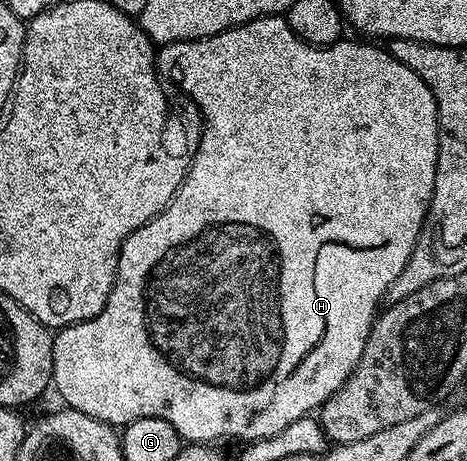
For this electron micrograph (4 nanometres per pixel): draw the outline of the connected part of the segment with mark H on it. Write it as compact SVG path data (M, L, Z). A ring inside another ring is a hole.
M266 16L266 17L263 17L263 18L255 18L255 19L253 19L253 21L252 21L252 22L247 22L247 23L245 23L245 25L243 25L243 26L232 26L232 27L231 27L231 28L230 28L230 29L229 29L229 30L224 30L224 31L223 31L223 32L219 32L219 33L218 33L218 34L216 34L216 35L215 35L215 36L207 36L207 37L206 37L206 38L196 38L196 39L195 39L195 40L191 40L191 41L190 41L190 42L166 42L166 43L164 43L164 45L162 45L162 46L161 46L161 47L160 47L160 49L158 49L158 50L157 50L157 51L156 51L156 55L157 55L157 68L158 68L158 71L160 71L160 73L161 73L161 74L162 74L162 75L164 75L164 77L165 77L165 78L166 78L166 79L168 79L168 78L167 78L167 77L169 77L169 78L170 78L170 80L171 80L171 81L173 81L173 82L174 82L174 84L175 84L175 85L177 85L177 86L178 86L178 88L179 88L179 89L181 89L181 90L178 90L178 91L180 91L180 93L181 93L181 94L182 94L182 95L185 95L185 96L188 96L188 97L190 97L190 98L192 98L192 99L193 99L193 102L194 102L194 103L195 103L195 105L196 105L196 106L197 106L197 111L199 111L199 112L200 112L200 114L201 114L201 139L200 139L200 140L199 140L199 144L198 144L198 145L197 145L197 151L196 151L196 152L195 152L195 156L194 156L194 157L193 157L193 162L192 162L192 163L191 163L191 165L190 165L190 166L189 166L189 171L188 171L188 172L186 172L186 173L185 173L185 178L184 178L184 180L182 180L182 181L181 181L181 186L180 186L180 187L179 187L179 188L178 188L178 189L177 189L177 191L176 191L176 192L175 192L175 196L174 196L174 197L173 197L173 199L172 199L172 200L171 200L171 201L170 201L170 202L169 202L169 203L167 203L167 204L166 204L166 206L165 206L165 208L164 208L164 210L162 210L162 211L161 211L161 213L160 213L160 214L158 214L158 215L157 215L157 217L155 217L155 218L153 218L153 219L151 219L151 220L150 220L150 221L149 221L149 223L148 223L148 224L146 224L146 225L145 225L145 226L141 226L141 227L139 227L139 229L138 229L138 230L136 230L136 231L135 231L135 232L131 232L131 236L127 236L127 240L126 240L126 241L125 241L125 243L124 243L124 244L123 244L123 248L122 248L122 249L121 249L121 255L120 255L120 256L119 256L119 260L118 260L118 261L117 261L117 275L116 275L116 276L115 276L115 280L114 280L114 281L113 281L113 287L112 287L112 288L111 288L111 292L110 292L110 293L109 293L109 295L108 295L108 296L107 296L107 300L106 300L106 301L105 301L105 306L104 306L104 307L103 307L103 309L101 309L101 311L99 311L99 313L98 313L98 314L97 314L97 315L95 315L95 317L93 317L93 318L92 318L92 319L91 319L91 320L87 320L87 321L86 321L86 322L76 322L76 323L75 323L75 325L73 325L73 326L62 326L62 327L60 327L60 329L58 329L58 330L57 330L57 331L56 331L56 333L54 333L54 334L53 334L53 380L52 380L52 383L51 383L51 386L52 386L52 389L53 389L53 390L54 390L54 391L55 391L55 390L56 390L56 389L57 389L57 390L58 390L58 392L59 392L59 393L61 393L61 398L62 398L62 400L63 400L63 401L65 401L65 402L62 402L62 403L64 403L64 405L65 405L65 406L66 406L66 407L68 407L68 409L70 409L70 410L78 410L78 411L79 411L79 412L83 412L83 413L84 413L84 414L86 414L86 415L87 415L87 416L95 416L95 420L103 420L103 421L104 421L104 422L107 422L107 423L109 423L109 425L110 425L110 426L112 426L112 427L114 427L114 428L124 428L124 427L126 427L126 426L128 426L128 425L129 425L129 423L130 423L130 422L134 422L134 421L135 421L135 420L139 420L139 419L140 419L140 418L158 418L158 419L159 419L159 420L167 420L167 424L171 424L171 425L172 425L172 426L173 426L173 427L174 427L174 428L175 428L175 432L179 432L179 436L180 436L180 437L181 437L181 439L182 439L182 440L184 440L184 441L185 441L185 442L186 442L186 443L189 443L189 444L221 444L221 441L225 441L225 442L229 442L229 441L231 441L231 440L232 440L232 438L238 438L238 440L239 440L239 441L238 441L238 443L241 443L241 444L248 444L248 443L250 443L250 442L254 442L254 441L255 441L255 440L259 440L259 439L260 439L260 438L266 438L266 437L267 437L267 436L275 436L275 432L283 432L283 428L287 428L287 424L295 424L295 420L299 420L299 419L300 419L300 418L304 418L304 417L306 417L306 416L309 416L309 415L312 415L312 414L313 414L313 413L314 413L314 411L316 411L316 410L317 410L317 409L318 409L318 408L320 408L320 407L321 407L321 406L322 406L322 405L323 405L323 403L325 403L325 402L326 402L326 401L327 401L327 399L328 399L328 398L329 398L329 397L331 397L331 395L332 395L332 394L334 394L334 393L335 393L335 392L336 392L336 390L337 390L337 389L339 389L339 388L340 388L340 387L341 387L341 385L342 385L342 384L344 384L344 383L345 383L345 381L346 381L346 380L347 380L347 376L351 376L351 375L352 375L352 374L353 374L353 370L354 370L354 369L355 369L355 367L357 367L357 362L358 362L358 360L359 360L359 359L361 359L361 357L362 357L362 356L363 356L363 348L364 348L364 347L365 347L365 345L366 345L366 344L367 344L367 336L368 336L368 335L369 335L369 333L370 333L370 332L371 332L371 328L372 328L372 327L373 327L373 323L374 323L374 321L375 321L375 319L376 319L376 317L377 317L377 315L378 315L378 313L379 313L379 307L380 307L380 306L381 306L381 305L382 305L382 302L383 302L383 299L384 299L384 296L385 296L385 293L386 293L386 292L387 292L387 288L391 288L391 284L392 284L392 283L393 283L393 282L394 282L394 280L396 280L396 278L397 278L397 277L398 277L398 276L400 276L400 274L401 274L401 273L402 273L402 272L403 272L403 268L404 268L404 267L405 267L405 265L406 265L406 264L407 264L407 260L408 260L408 259L409 259L409 257L410 257L410 256L411 256L411 252L412 252L412 251L413 251L413 245L415 245L415 243L417 243L417 237L418 237L418 236L419 236L419 232L420 232L420 231L421 231L421 229L422 229L422 228L423 228L423 224L424 224L424 223L425 223L425 211L426 211L426 210L428 210L428 208L429 208L429 205L430 205L430 204L431 204L431 196L432 196L432 195L433 195L433 189L434 189L434 188L435 188L435 172L436 172L436 171L437 171L437 105L436 105L436 104L435 104L435 100L434 100L434 99L433 99L433 97L432 97L432 96L431 96L431 92L430 92L430 91L429 91L429 89L428 89L428 88L427 88L427 84L423 84L423 80L419 80L419 76L415 76L415 72L411 72L411 68L407 68L407 64L403 64L403 63L402 63L402 62L400 62L400 61L399 61L399 60L395 60L395 56L394 56L394 55L393 55L393 54L390 54L390 53L389 53L389 51L388 51L388 49L385 49L385 48L382 48L382 47L381 47L381 50L380 50L380 48L379 48L379 47L377 47L377 46L380 46L380 45L377 45L377 44L374 44L374 43L373 43L373 42L372 42L372 41L369 41L369 40L361 40L361 41L365 41L365 42L348 42L348 40L342 40L342 41L339 41L339 42L336 42L336 43L335 43L335 44L331 44L331 45L330 45L330 46L312 46L312 45L311 45L311 44L307 44L307 43L306 43L306 42L305 42L305 41L303 41L303 40L302 40L302 39L301 39L301 38L300 38L300 37L299 37L299 36L295 36L295 32L294 32L294 31L293 31L293 29L292 29L292 28L291 28L291 27L289 27L289 24L288 24L288 21L286 21L286 19L285 19L285 18L284 18L284 17L281 17L281 16Z

